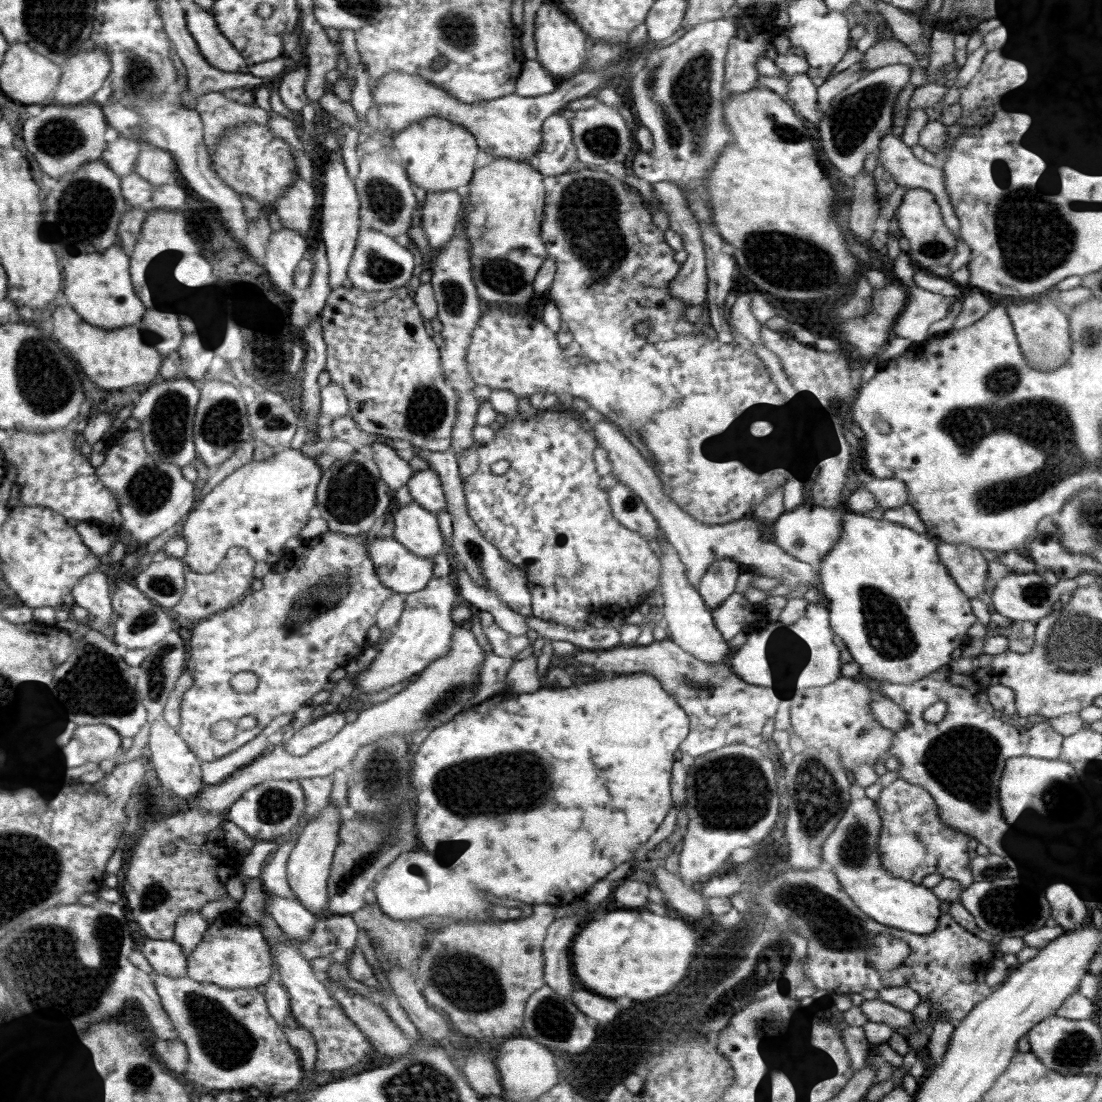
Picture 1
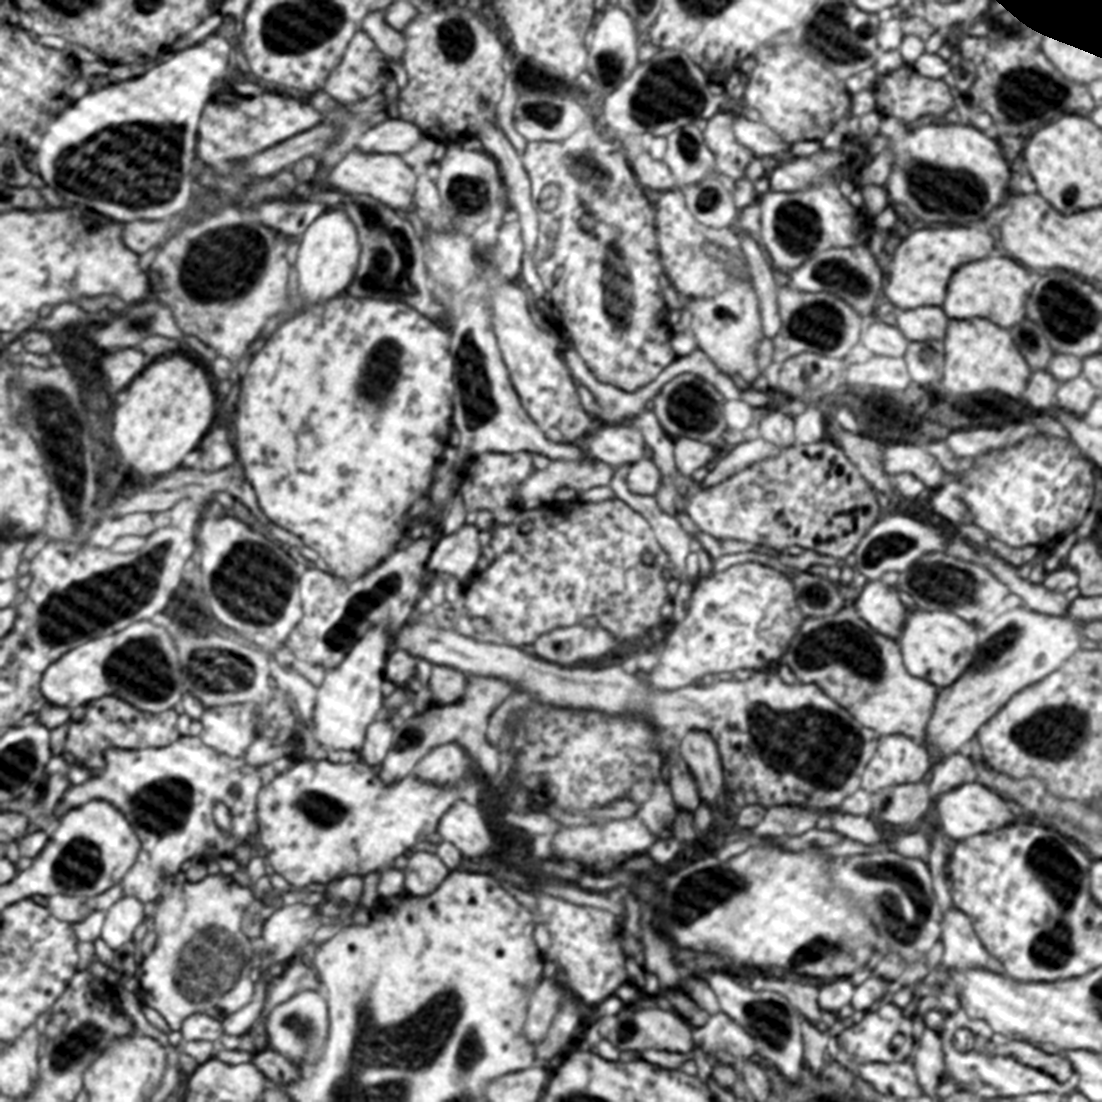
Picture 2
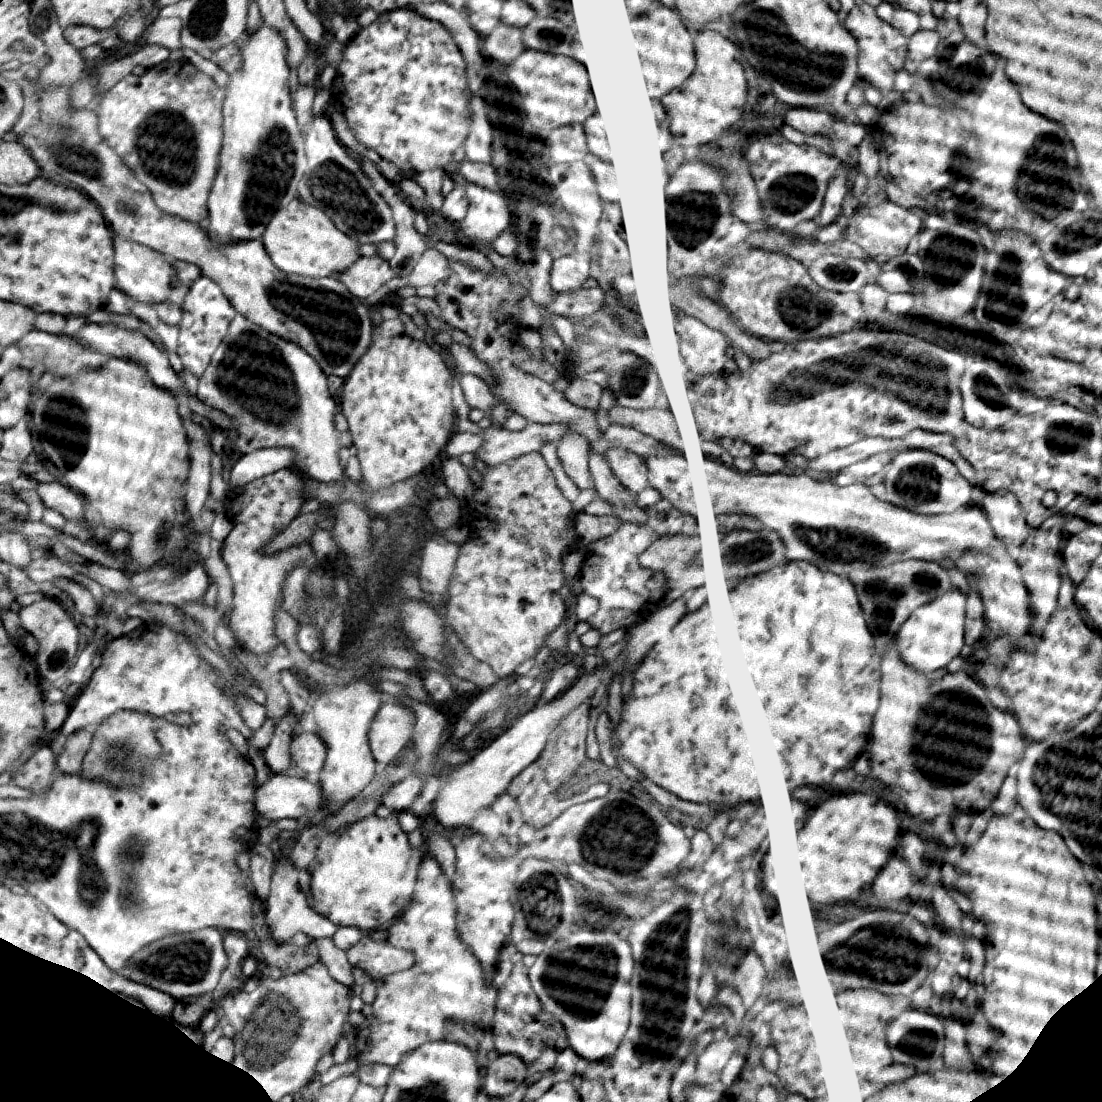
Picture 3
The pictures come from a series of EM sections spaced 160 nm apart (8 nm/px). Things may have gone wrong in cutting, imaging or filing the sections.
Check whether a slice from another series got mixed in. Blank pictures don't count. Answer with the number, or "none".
none

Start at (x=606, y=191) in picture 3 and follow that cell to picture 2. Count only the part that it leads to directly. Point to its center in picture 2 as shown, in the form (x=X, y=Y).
(x=883, y=339)

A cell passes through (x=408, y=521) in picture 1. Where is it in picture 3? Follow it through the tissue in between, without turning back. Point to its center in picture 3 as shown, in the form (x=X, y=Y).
(x=631, y=470)

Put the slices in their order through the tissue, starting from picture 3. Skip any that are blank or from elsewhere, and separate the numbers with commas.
3, 2, 1

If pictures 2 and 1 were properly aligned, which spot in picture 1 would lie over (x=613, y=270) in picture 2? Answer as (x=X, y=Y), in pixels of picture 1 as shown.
(x=275, y=637)

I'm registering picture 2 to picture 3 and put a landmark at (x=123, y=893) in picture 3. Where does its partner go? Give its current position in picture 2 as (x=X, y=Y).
(x=391, y=1060)

